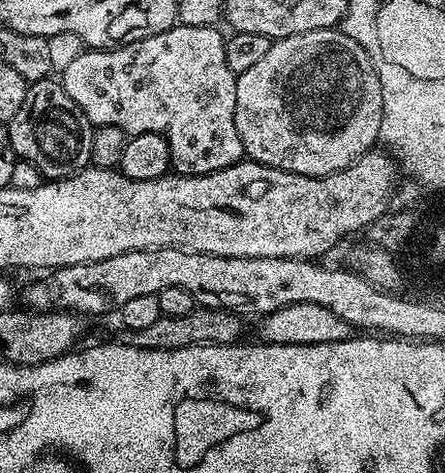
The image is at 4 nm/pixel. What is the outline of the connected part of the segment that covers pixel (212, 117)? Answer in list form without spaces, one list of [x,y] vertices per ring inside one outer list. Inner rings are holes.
[[[176,23],[168,31],[160,31],[160,35],[145,37],[136,43],[117,45],[114,49],[87,48],[70,66],[61,69],[60,83],[64,87],[68,99],[72,99],[72,103],[76,103],[76,107],[80,107],[80,111],[84,111],[84,115],[90,120],[91,125],[120,127],[120,131],[124,131],[127,135],[159,133],[160,136],[165,137],[170,152],[170,167],[175,174],[184,177],[199,177],[205,173],[220,171],[224,167],[232,167],[236,162],[243,160],[244,150],[240,135],[236,131],[236,83],[238,79],[228,67],[228,59],[224,59],[226,37],[218,34],[218,31],[214,27],[188,27]]]

